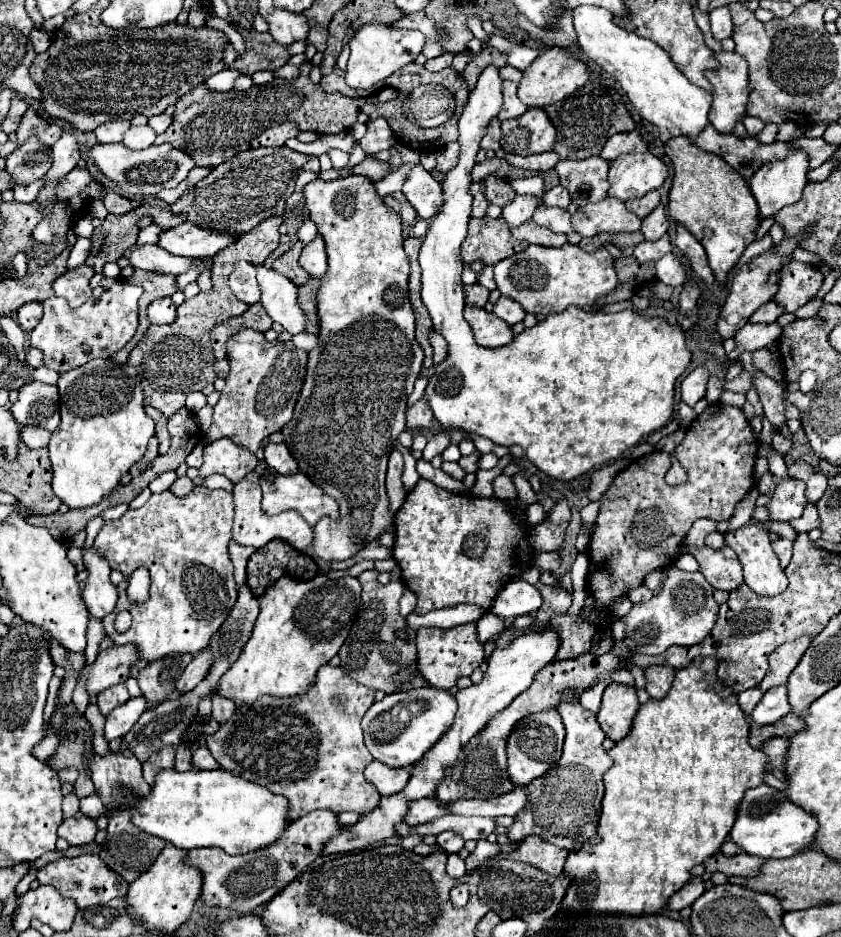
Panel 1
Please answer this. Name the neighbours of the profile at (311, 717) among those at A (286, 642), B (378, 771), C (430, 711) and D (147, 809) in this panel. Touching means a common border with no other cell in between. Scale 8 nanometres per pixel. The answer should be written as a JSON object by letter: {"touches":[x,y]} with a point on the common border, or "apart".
{"A":{"touches":[285,696]},"B":{"touches":[369,780]},"C":{"touches":[362,730]},"D":{"touches":[261,786]}}

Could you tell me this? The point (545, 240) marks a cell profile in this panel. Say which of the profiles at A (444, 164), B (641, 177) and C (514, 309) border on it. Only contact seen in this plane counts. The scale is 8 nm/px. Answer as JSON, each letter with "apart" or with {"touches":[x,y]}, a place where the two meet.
{"A":"apart","B":"apart","C":"apart"}

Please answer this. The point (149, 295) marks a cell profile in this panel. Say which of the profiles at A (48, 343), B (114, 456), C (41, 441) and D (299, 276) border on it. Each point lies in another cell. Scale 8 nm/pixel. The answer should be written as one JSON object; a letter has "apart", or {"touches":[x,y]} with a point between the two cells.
{"A":{"touches":[138,315]},"B":{"touches":[116,362]},"C":"apart","D":"apart"}

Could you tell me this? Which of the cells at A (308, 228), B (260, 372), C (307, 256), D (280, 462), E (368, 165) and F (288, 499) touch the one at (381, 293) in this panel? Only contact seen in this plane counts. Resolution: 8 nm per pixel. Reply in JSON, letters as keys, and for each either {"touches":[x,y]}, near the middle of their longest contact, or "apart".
{"A":{"touches":[314,224]},"B":{"touches":[300,393]},"C":{"touches":[325,252]},"D":{"touches":[292,456]},"E":{"touches":[363,176]},"F":{"touches":[325,494]}}

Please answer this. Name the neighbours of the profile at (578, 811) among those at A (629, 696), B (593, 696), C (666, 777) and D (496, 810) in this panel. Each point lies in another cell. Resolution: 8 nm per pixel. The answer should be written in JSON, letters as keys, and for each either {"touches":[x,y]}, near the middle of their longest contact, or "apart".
{"A":{"touches":[600,726]},"B":{"touches":[585,708]},"C":{"touches":[600,804]},"D":{"touches":[526,802]}}

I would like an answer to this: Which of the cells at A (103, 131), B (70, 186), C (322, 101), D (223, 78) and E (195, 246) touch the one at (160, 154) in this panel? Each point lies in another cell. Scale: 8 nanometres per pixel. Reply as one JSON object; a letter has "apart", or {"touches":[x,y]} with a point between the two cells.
{"A":{"touches":[110,143]},"B":{"touches":[92,175]},"C":{"touches":[178,149]},"D":"apart","E":"apart"}

